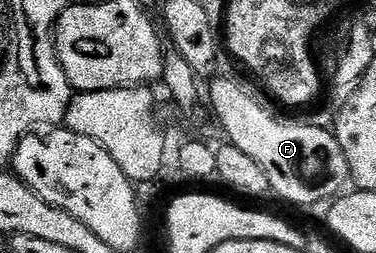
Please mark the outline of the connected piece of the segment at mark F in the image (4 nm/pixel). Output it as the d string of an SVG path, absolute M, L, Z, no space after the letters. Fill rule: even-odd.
M221 76L213 85L207 88L207 104L213 107L221 128L225 131L224 139L234 144L243 154L247 154L267 174L267 182L272 195L286 200L289 204L317 204L320 200L329 202L342 191L346 183L350 183L351 177L347 158L343 154L343 146L339 146L336 135L317 124L304 124L301 120L288 120L285 116L276 116L269 108L264 108L251 93L245 92L241 84Z

